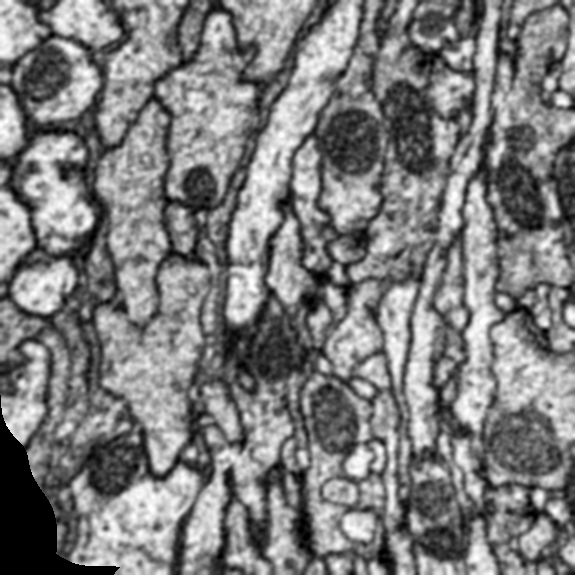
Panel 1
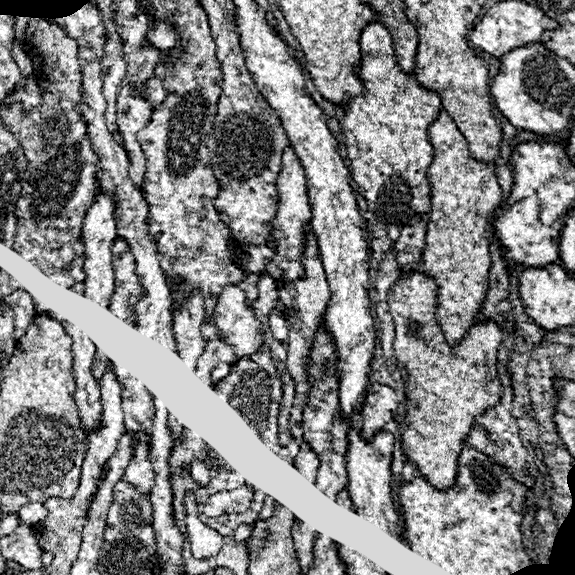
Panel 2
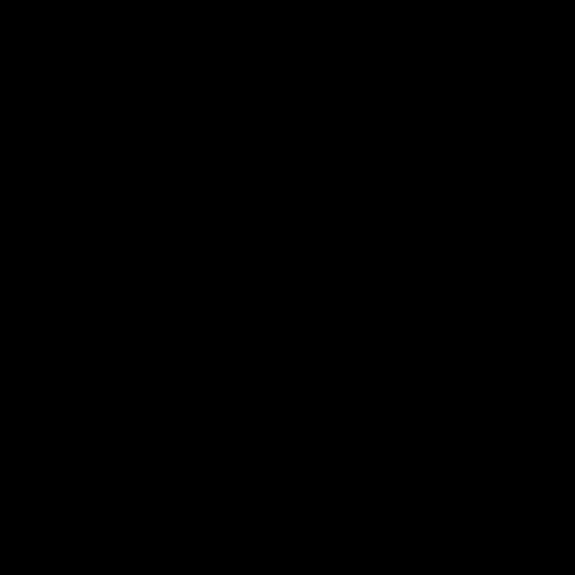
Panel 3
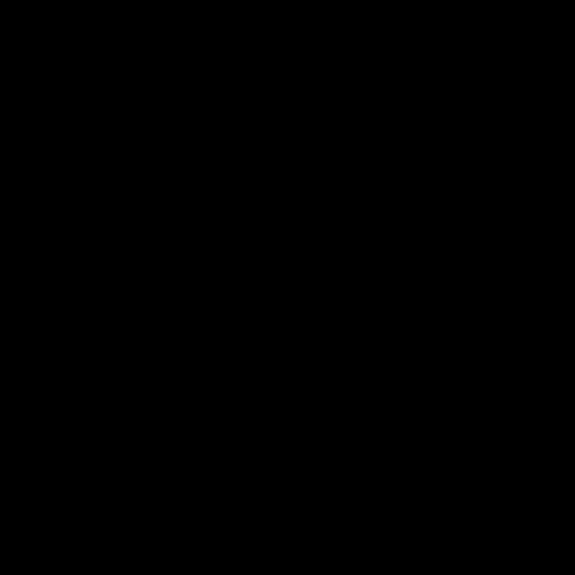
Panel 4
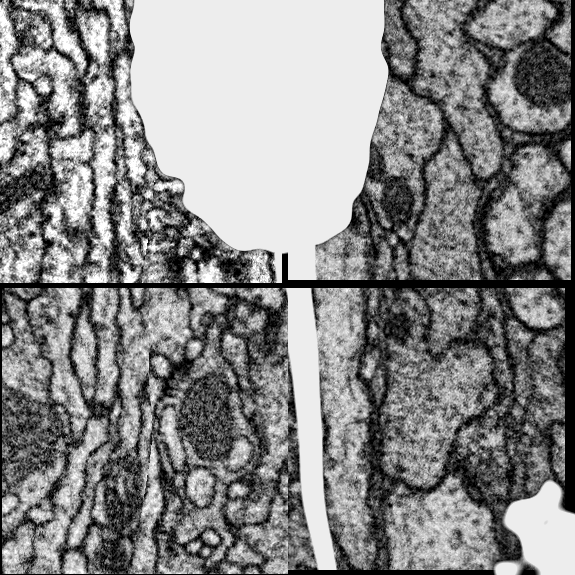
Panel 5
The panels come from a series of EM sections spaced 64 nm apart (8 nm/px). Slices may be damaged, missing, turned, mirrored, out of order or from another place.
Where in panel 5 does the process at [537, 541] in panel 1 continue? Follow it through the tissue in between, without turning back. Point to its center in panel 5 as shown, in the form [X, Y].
[18, 445]

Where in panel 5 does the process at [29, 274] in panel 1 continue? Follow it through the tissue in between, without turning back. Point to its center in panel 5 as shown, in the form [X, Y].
[534, 299]

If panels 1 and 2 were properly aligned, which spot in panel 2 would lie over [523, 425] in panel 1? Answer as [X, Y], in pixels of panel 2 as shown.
[40, 439]

